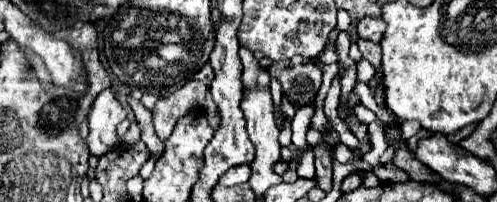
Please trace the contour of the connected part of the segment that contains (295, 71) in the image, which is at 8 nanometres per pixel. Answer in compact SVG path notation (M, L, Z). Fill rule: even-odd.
M294 56L292 60L274 62L268 68L272 78L278 78L288 100L294 106L308 104L322 84L322 70L302 56Z

